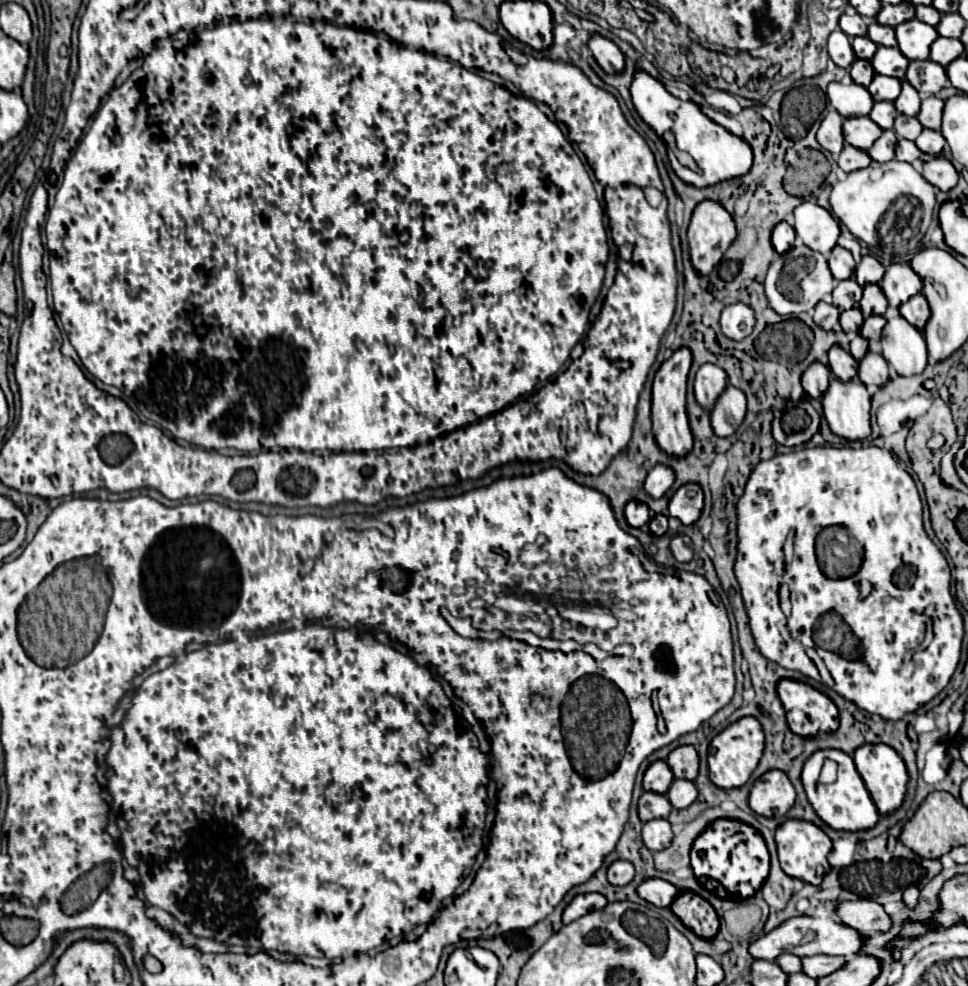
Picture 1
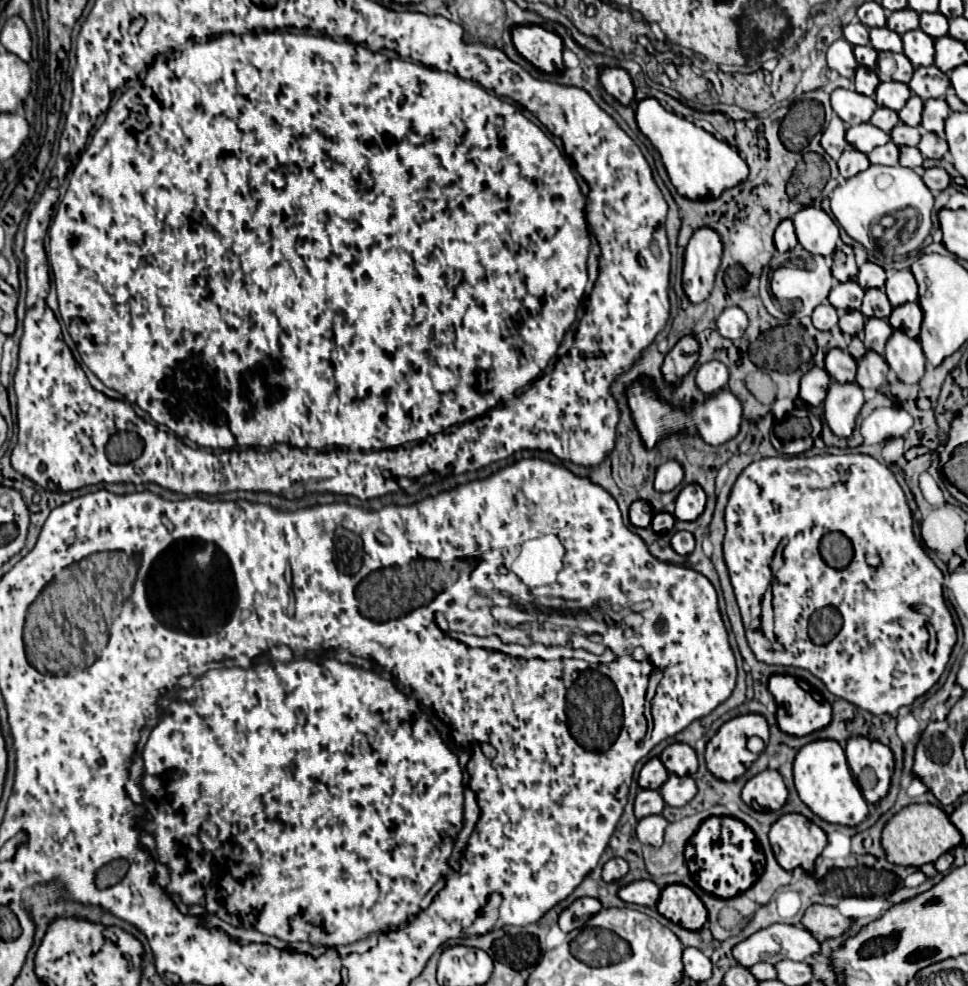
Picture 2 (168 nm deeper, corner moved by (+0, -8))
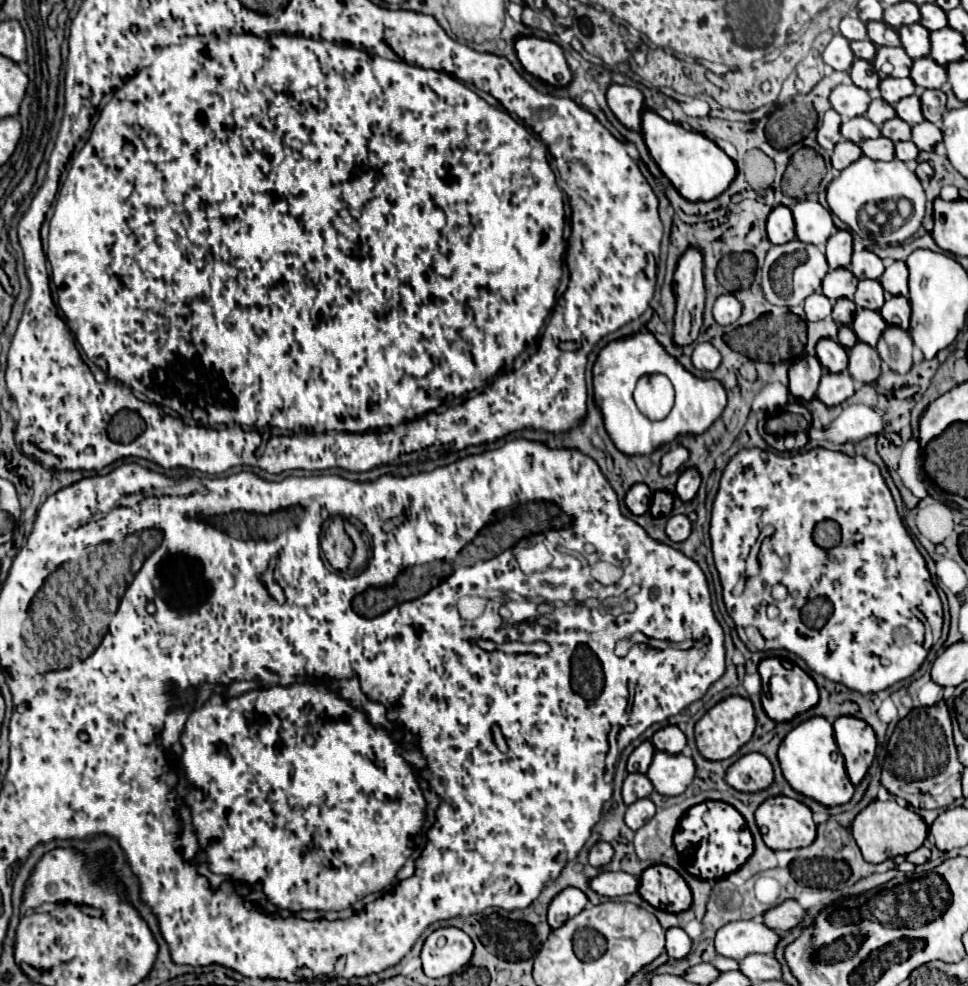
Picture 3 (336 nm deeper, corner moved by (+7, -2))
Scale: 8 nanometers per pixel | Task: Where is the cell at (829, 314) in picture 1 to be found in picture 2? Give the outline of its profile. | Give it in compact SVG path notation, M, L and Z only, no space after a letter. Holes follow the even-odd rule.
M821 303L815 311L813 311L813 325L821 331L829 331L831 327L837 325L837 311L829 305L829 303Z

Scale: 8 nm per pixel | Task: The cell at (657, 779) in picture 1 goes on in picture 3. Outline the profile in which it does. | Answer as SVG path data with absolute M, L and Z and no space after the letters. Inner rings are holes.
M644 741L628 757L628 771L644 775L652 763L652 757L654 757L654 745L650 741Z

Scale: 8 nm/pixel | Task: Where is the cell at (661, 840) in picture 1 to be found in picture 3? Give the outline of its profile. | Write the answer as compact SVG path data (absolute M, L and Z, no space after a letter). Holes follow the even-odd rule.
M638 799L636 803L632 803L626 811L626 825L636 831L640 829L644 823L648 823L656 813L656 807L650 799Z

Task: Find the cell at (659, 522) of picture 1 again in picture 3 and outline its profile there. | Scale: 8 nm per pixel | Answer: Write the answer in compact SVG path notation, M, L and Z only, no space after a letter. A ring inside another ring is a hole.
M658 491L654 493L654 501L650 507L650 515L652 517L662 517L668 515L672 511L672 495L666 491Z

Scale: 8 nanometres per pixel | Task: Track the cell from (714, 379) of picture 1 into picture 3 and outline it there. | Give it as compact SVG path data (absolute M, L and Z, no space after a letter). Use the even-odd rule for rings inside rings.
M700 343L692 353L692 363L700 371L716 371L720 367L720 353L710 343Z

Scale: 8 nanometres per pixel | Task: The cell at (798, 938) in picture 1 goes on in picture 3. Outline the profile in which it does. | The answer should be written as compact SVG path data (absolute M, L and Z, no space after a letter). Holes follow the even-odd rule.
M750 919L750 921L732 921L726 923L716 933L716 951L722 957L732 957L742 961L752 953L768 953L772 955L780 943L780 935L774 929L768 929L764 921Z

